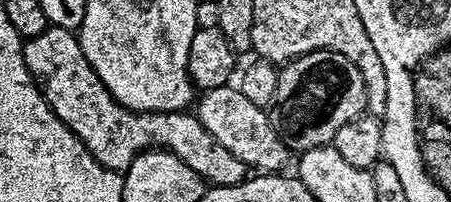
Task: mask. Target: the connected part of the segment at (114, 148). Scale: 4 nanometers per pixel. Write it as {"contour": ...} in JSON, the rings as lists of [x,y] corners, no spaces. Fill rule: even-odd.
{"contour":[[[49,26],[42,34],[29,36],[24,40],[24,54],[22,59],[26,62],[33,77],[44,76],[42,91],[44,100],[54,110],[54,114],[64,123],[72,133],[86,146],[86,150],[102,166],[113,168],[123,173],[134,162],[136,155],[152,149],[173,152],[190,170],[194,170],[202,179],[212,186],[221,184],[241,184],[246,178],[246,166],[226,146],[222,146],[202,126],[199,116],[191,111],[182,112],[132,112],[122,106],[106,90],[106,86],[98,78],[98,74],[90,66],[86,54],[82,54],[80,42],[75,31],[66,28]]]}

